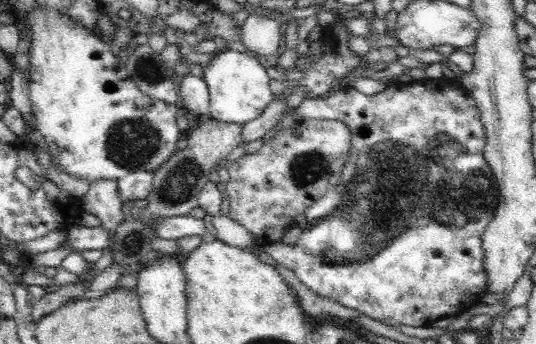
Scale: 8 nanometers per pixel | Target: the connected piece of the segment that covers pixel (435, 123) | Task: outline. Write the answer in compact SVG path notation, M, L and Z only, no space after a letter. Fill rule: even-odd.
M425 77L412 84L392 84L384 91L372 93L372 95L356 91L356 88L352 86L347 86L327 98L301 98L301 104L297 107L296 121L301 122L308 118L321 119L322 117L343 121L351 132L351 148L348 151L346 161L344 161L342 171L340 171L341 176L336 187L324 193L312 207L305 211L308 224L303 229L297 242L294 245L284 244L282 241L274 244L263 243L264 251L272 255L278 263L293 271L308 289L312 289L320 297L326 297L326 299L337 301L344 307L356 309L363 315L367 315L387 326L431 326L440 317L446 317L446 315L458 317L460 314L467 312L481 303L482 298L487 294L484 289L484 270L482 270L481 235L493 218L495 207L499 202L500 190L484 157L487 141L484 124L479 109L476 109L477 105L474 105L475 99L470 94L467 95L466 91L458 88L458 86L440 85L436 81L430 81L430 83L432 85L428 85L427 77Z

